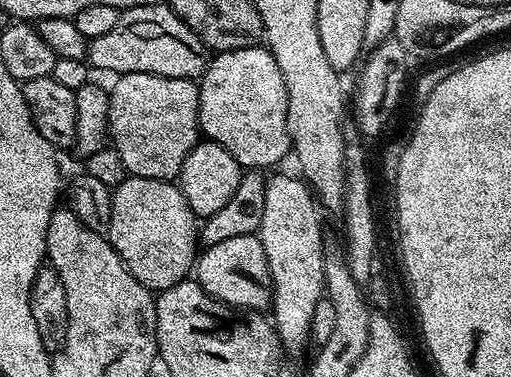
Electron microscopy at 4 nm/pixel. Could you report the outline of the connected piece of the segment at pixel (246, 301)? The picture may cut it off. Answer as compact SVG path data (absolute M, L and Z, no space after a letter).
M248 233L223 239L223 243L205 245L195 262L195 279L216 301L234 309L265 311L273 300L273 280L260 236Z

